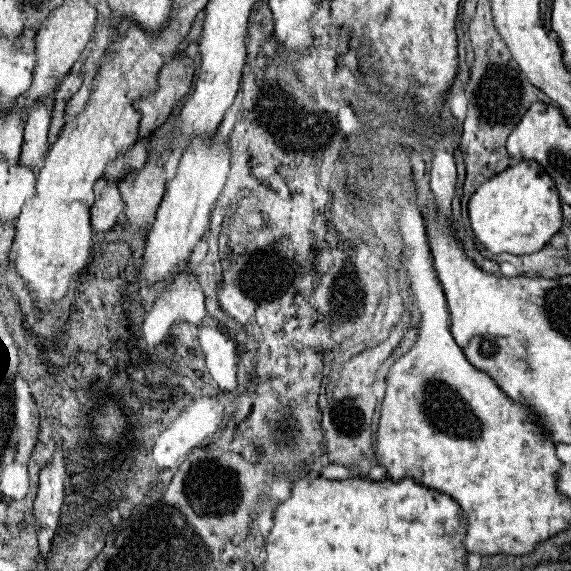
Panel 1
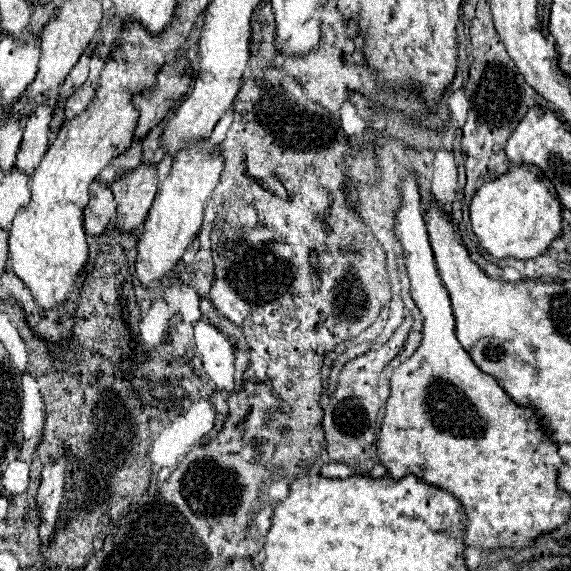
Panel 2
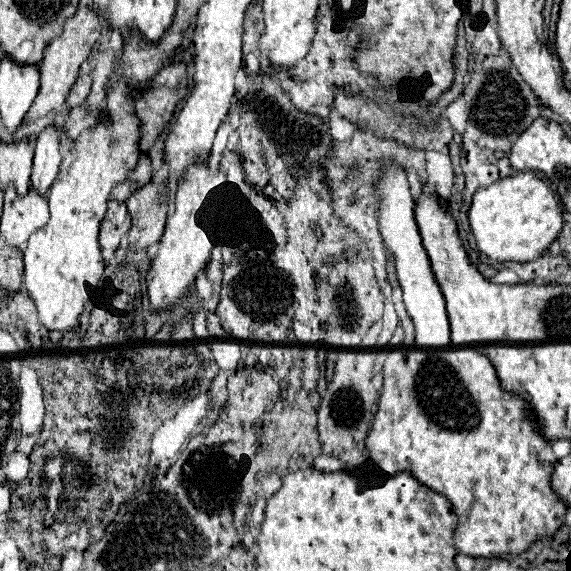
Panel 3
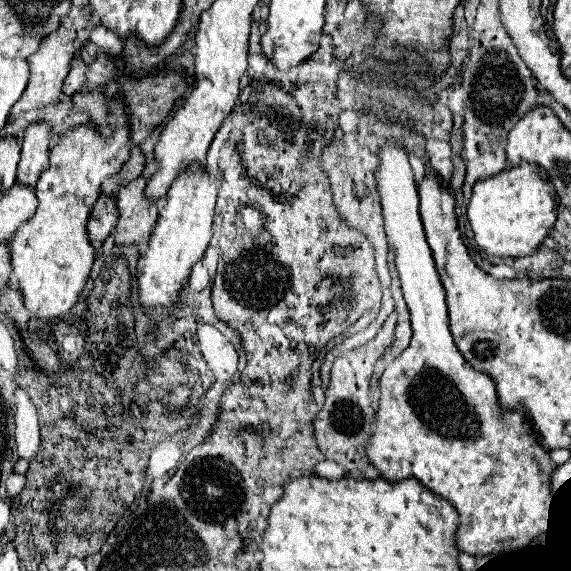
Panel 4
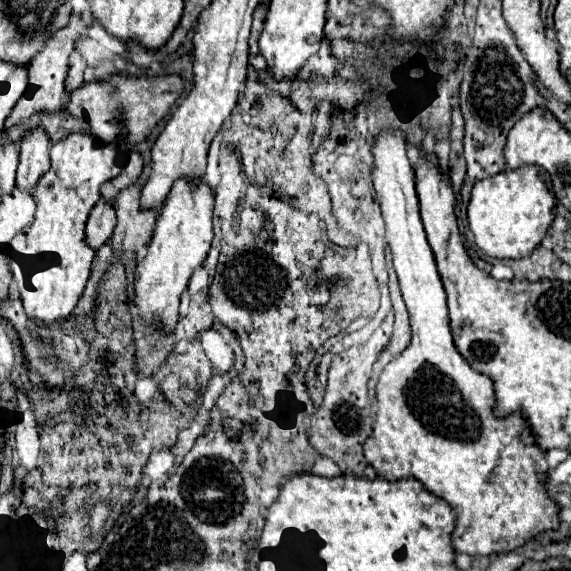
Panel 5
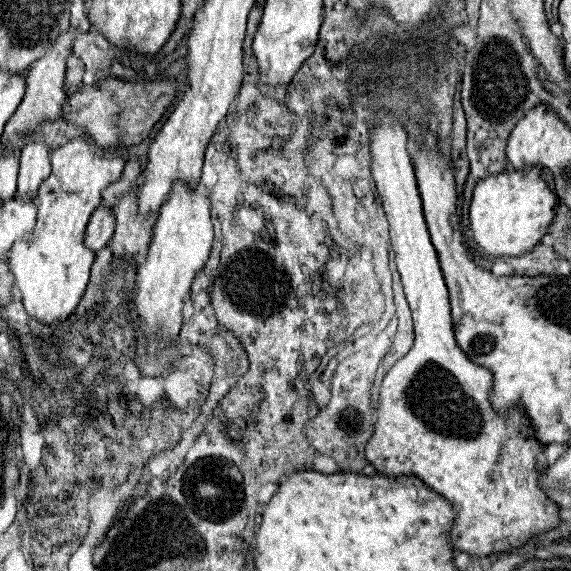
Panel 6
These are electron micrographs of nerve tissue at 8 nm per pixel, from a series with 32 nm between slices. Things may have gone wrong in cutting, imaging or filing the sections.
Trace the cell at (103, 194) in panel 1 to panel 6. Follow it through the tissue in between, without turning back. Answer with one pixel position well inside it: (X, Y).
(100, 230)

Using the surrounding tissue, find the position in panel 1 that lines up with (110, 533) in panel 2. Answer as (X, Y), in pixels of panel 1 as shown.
(111, 536)

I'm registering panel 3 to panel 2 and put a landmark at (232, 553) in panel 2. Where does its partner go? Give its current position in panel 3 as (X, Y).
(230, 546)

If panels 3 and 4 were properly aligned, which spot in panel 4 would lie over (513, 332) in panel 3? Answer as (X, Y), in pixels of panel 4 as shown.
(512, 320)

